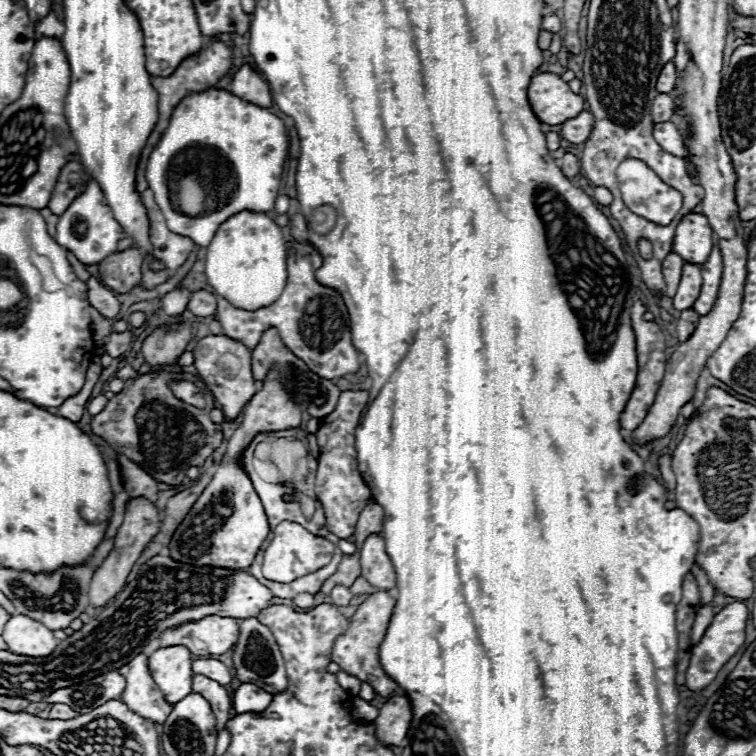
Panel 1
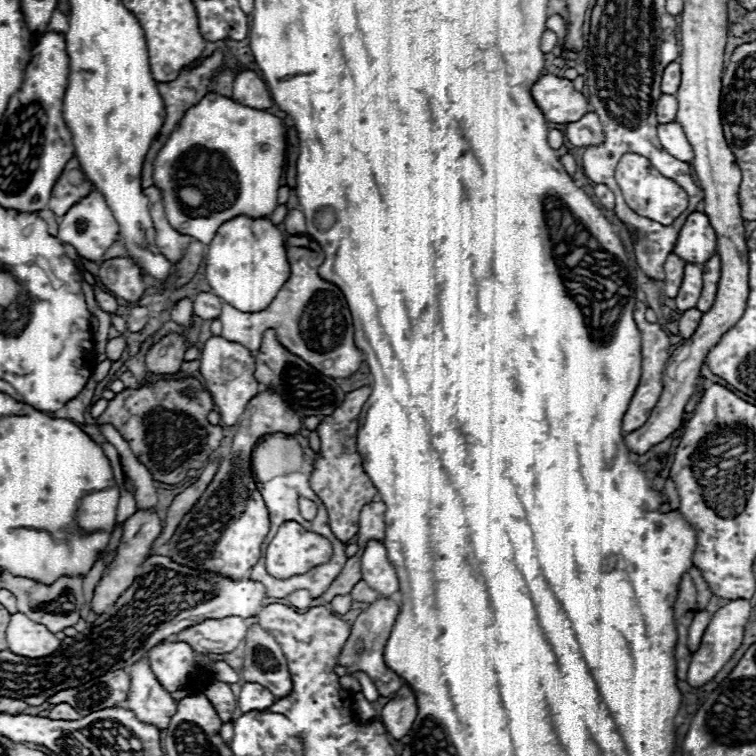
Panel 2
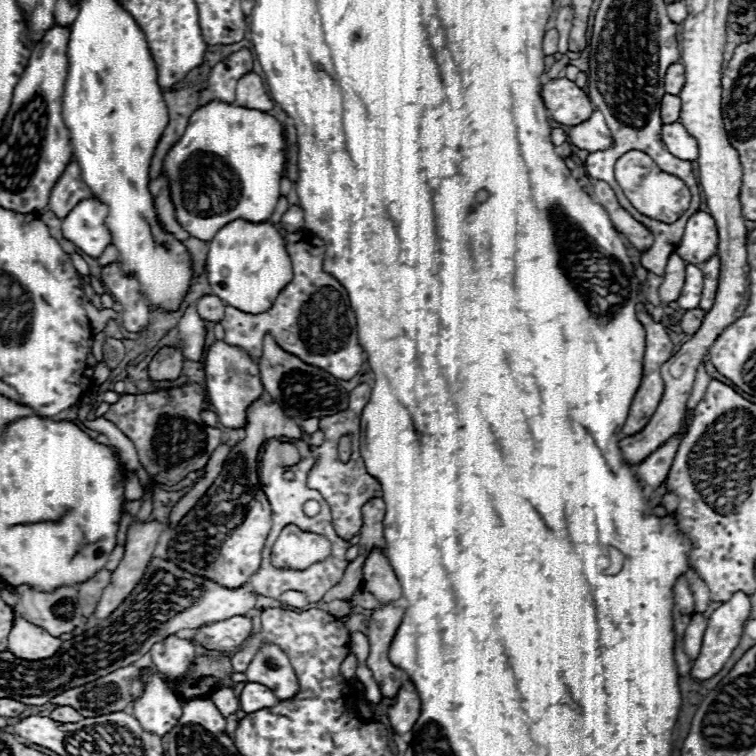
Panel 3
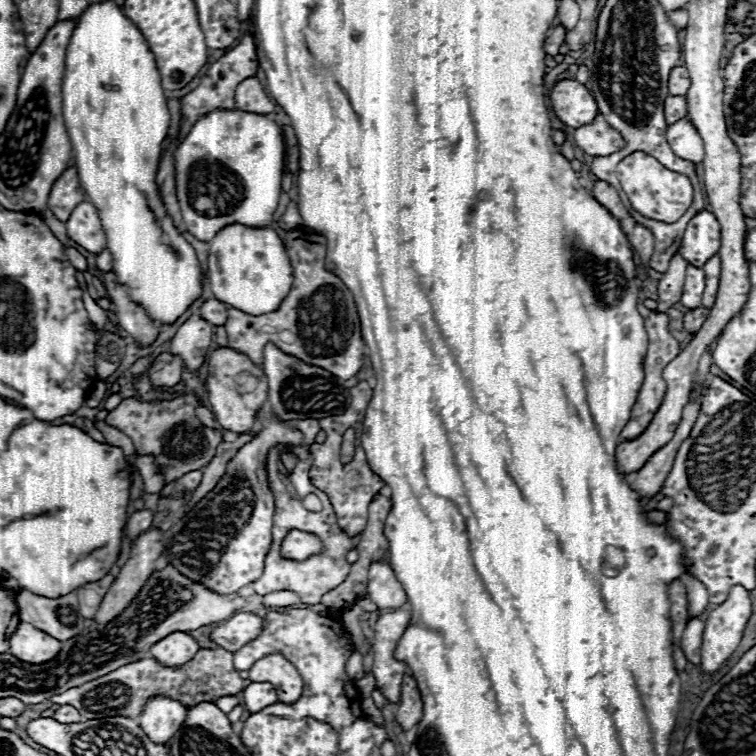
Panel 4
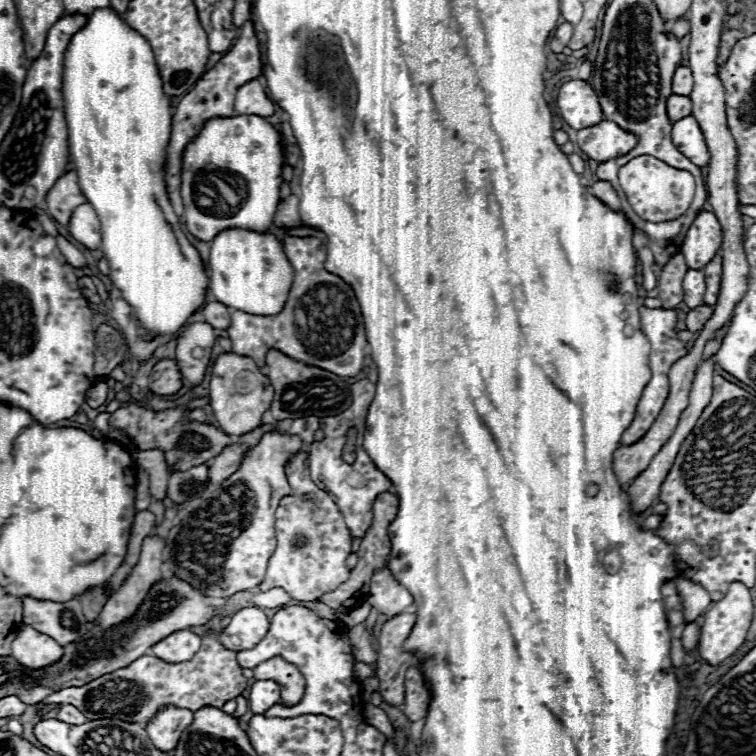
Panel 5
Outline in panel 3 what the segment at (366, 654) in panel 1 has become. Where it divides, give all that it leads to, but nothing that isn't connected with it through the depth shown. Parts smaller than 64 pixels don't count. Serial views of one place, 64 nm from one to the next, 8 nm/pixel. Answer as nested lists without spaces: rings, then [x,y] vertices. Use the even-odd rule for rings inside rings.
[[[382,604],[374,608],[368,618],[366,636],[370,642],[370,656],[366,660],[366,666],[372,670],[372,676],[384,698],[394,698],[398,694],[400,682],[394,674],[404,674],[388,660],[388,648],[402,620],[402,614],[404,614],[404,608],[396,604]]]

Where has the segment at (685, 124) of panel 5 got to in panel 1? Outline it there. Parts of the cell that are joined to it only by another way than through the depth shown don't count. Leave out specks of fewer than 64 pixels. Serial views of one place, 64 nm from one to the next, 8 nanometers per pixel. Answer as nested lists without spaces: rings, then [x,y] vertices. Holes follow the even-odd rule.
[[[658,122],[658,124],[654,124],[652,136],[666,152],[670,152],[670,154],[674,154],[678,158],[686,156],[686,148],[684,148],[684,142],[682,142],[682,134],[678,130],[678,124],[674,124],[674,122]]]

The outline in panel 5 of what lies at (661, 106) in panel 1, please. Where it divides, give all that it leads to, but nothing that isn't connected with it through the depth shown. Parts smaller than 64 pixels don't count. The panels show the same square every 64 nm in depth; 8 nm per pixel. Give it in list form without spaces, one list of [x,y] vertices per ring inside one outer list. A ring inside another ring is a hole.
[[[672,94],[668,98],[668,118],[672,122],[678,122],[682,118],[686,118],[692,112],[692,102],[688,96],[676,96]]]

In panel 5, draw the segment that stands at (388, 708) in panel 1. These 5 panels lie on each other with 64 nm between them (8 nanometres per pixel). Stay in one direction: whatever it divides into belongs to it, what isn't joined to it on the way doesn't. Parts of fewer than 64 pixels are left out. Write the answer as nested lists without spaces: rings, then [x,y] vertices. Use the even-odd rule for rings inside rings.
[[[416,664],[406,672],[402,712],[406,714],[406,718],[410,722],[416,722],[416,720],[424,718],[428,702],[430,702],[430,694],[428,694],[428,688],[424,686],[424,678],[422,678],[418,664]]]

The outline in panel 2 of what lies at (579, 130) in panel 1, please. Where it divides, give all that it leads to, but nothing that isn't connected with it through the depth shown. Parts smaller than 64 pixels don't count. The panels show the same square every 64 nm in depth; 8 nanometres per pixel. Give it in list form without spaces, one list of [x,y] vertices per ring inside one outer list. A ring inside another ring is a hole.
[[[586,112],[580,120],[566,124],[564,136],[574,144],[574,146],[590,146],[590,144],[600,144],[602,142],[602,124],[600,118],[594,112]]]

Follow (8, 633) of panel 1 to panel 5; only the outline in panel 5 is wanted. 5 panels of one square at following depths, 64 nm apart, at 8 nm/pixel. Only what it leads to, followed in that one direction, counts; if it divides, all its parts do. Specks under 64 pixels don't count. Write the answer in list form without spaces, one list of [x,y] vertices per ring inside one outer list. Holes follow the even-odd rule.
[[[28,624],[20,628],[16,640],[12,642],[12,658],[16,658],[26,668],[42,668],[46,664],[60,660],[62,654],[64,648],[56,644],[56,640],[44,636],[42,632],[36,632]]]

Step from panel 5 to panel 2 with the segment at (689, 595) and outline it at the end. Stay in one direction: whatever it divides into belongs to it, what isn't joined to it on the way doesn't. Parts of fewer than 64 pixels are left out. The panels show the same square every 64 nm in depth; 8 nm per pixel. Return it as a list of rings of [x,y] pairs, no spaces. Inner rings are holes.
[[[692,566],[692,568],[688,570],[688,574],[692,576],[692,580],[694,580],[694,584],[696,584],[696,608],[698,608],[698,610],[704,610],[706,604],[710,602],[710,598],[712,598],[712,592],[710,592],[704,576],[700,574],[700,570],[698,570],[696,566]]]

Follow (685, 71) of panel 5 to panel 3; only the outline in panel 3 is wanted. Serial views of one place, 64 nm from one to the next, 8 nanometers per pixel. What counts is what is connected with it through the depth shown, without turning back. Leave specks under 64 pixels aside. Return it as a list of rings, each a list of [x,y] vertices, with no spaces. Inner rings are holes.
[[[680,62],[670,64],[664,76],[664,90],[666,94],[678,94],[684,86],[684,66]]]

